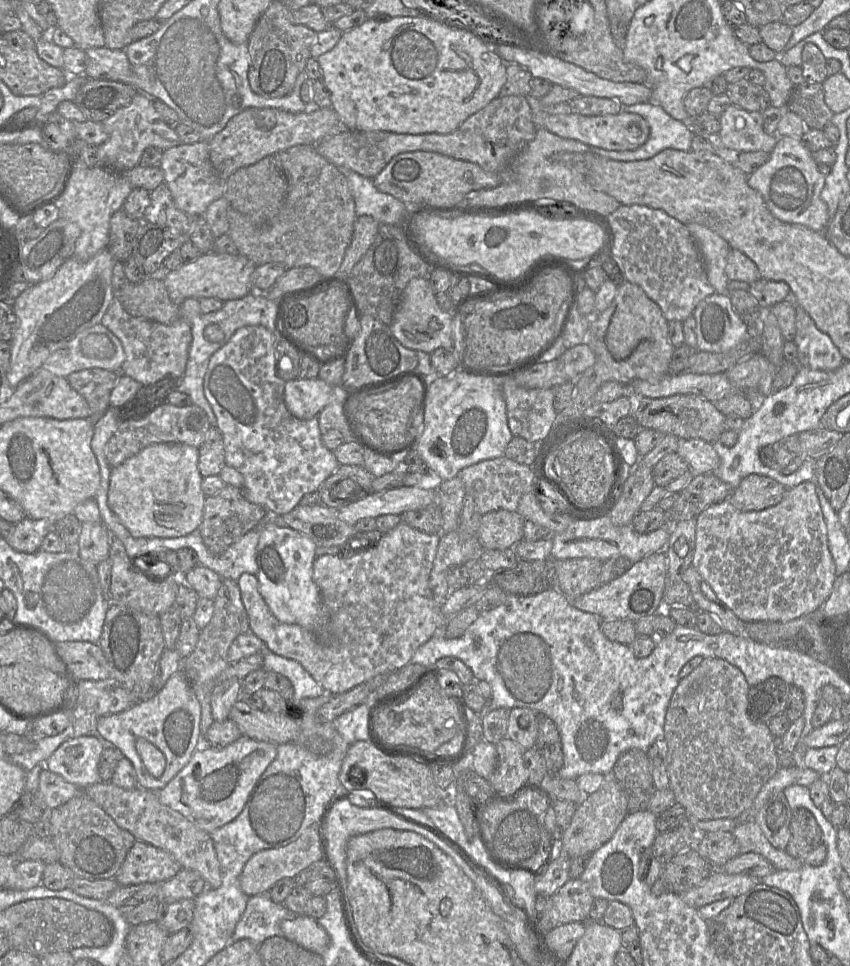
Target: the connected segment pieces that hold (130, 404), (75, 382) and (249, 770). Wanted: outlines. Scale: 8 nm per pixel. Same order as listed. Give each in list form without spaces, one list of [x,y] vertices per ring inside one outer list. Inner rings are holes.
[[[165,377],[142,386],[135,396],[120,407],[121,421],[138,420],[149,415],[157,406],[167,402],[169,393],[176,390],[182,378]]]
[[[90,368],[67,377],[71,387],[82,395],[91,410],[91,419],[99,419],[110,407],[110,394],[119,378],[119,372]]]
[[[246,736],[222,749],[212,748],[201,738],[188,764],[164,788],[155,792],[162,804],[180,812],[197,828],[210,834],[242,812],[257,781],[276,755],[276,744]]]

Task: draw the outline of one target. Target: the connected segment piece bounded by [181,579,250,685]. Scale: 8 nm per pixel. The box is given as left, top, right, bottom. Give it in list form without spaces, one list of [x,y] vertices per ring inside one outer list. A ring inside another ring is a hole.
[[[222,579],[218,593],[213,600],[214,612],[210,622],[200,630],[194,651],[181,661],[181,670],[191,685],[212,685],[217,683],[221,673],[230,664],[228,651],[237,636],[250,631],[247,612],[243,605],[237,582]]]

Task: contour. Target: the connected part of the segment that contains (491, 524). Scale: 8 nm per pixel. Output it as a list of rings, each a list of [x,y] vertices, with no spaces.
[[[495,510],[481,516],[478,539],[482,549],[514,549],[523,540],[524,518],[518,511]]]

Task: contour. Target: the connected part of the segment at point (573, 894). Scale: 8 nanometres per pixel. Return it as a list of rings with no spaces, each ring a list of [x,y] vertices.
[[[580,878],[569,879],[552,896],[552,918],[555,925],[586,922],[594,898]]]

